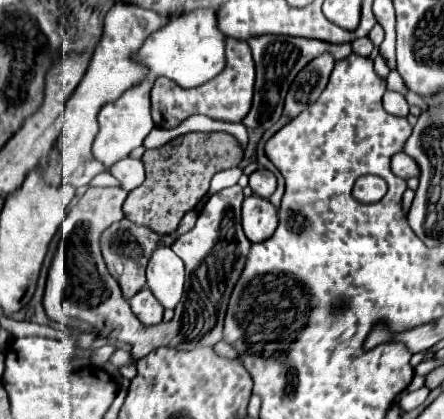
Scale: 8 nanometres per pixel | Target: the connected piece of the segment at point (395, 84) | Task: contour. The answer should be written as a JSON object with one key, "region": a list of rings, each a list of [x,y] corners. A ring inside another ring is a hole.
{"region":[[[393,69],[389,73],[389,77],[387,77],[387,89],[391,89],[391,91],[399,91],[399,93],[403,93],[405,95],[405,85],[403,85],[403,79],[401,79],[401,75]]]}

